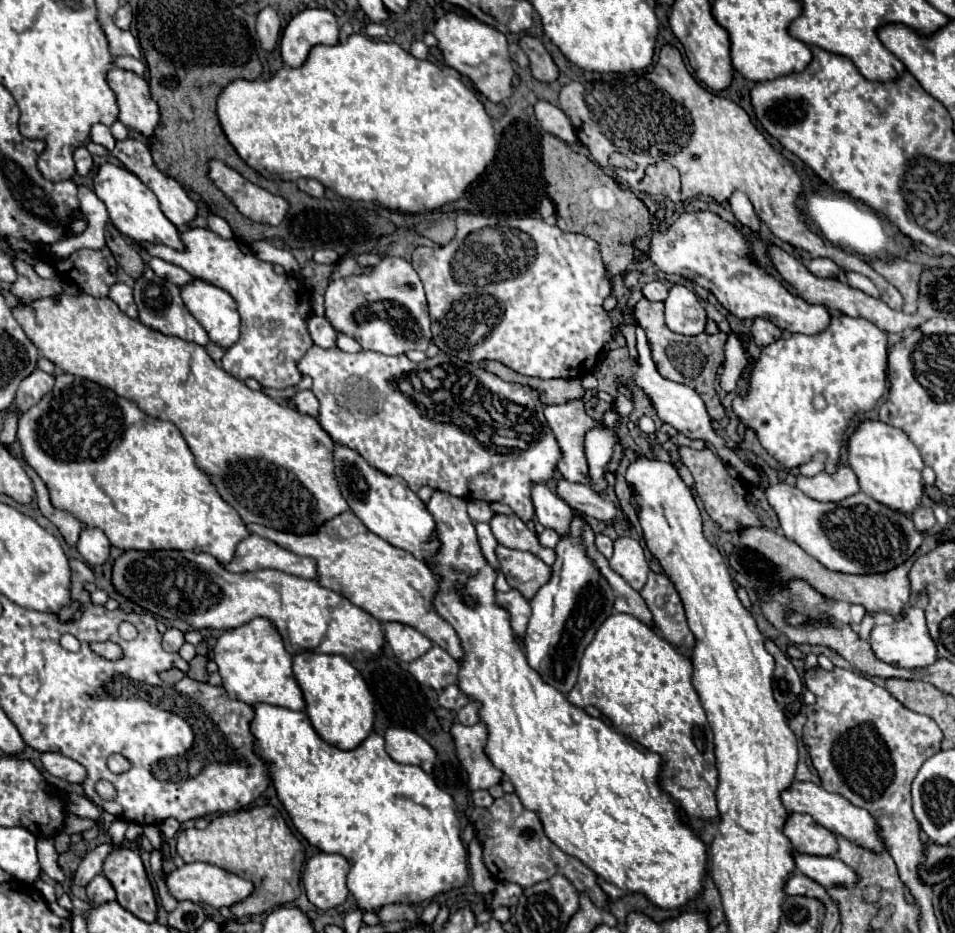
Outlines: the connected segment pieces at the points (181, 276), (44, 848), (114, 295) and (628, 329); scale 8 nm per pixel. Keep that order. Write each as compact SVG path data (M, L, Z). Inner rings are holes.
M152 258L150 260L150 268L160 278L166 278L168 282L174 282L176 286L186 286L186 284L190 284L194 280L186 270L182 270L180 266L174 266L174 264L170 264L170 262L162 260L162 258Z
M38 838L38 862L46 876L56 882L64 882L64 874L58 866L58 852L54 848L54 838Z
M116 282L116 284L110 288L108 296L116 302L116 306L118 306L124 314L128 314L128 316L134 318L134 320L138 318L138 310L136 310L136 304L134 304L132 288L130 288L130 286L126 286L126 284L122 284L122 282Z
M624 324L624 326L622 326L622 334L624 334L626 342L628 342L630 358L632 358L634 362L638 362L638 352L636 352L636 338L634 338L634 326L632 326L632 324Z

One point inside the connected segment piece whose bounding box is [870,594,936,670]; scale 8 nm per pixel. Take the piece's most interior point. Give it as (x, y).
(905, 643)

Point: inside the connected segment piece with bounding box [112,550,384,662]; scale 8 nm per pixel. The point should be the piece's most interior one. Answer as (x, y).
(194, 587)

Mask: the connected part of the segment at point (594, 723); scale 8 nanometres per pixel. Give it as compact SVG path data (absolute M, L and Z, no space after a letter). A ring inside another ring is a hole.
M436 492L426 508L438 522L438 534L442 534L442 554L438 554L438 562L428 564L438 576L442 576L434 608L452 624L462 640L466 658L460 666L458 686L470 696L470 700L482 702L480 718L488 726L486 754L492 764L514 784L522 804L528 810L538 812L546 836L560 850L580 858L602 880L616 884L626 892L640 892L654 906L666 910L680 908L698 898L708 872L708 846L692 830L692 826L682 820L682 810L672 796L662 790L662 758L638 748L640 744L620 736L600 718L592 718L584 710L570 706L564 694L542 682L540 674L528 666L522 646L514 638L510 616L494 602L496 570L490 568L486 558L482 558L474 524L466 512L466 500L446 492ZM458 588L462 588L470 598L468 602L456 592Z

